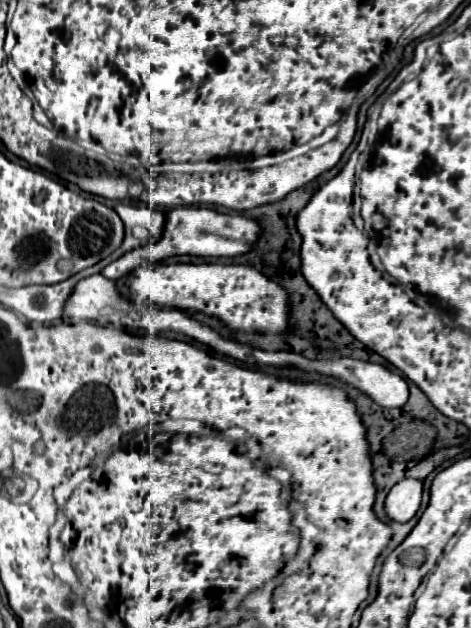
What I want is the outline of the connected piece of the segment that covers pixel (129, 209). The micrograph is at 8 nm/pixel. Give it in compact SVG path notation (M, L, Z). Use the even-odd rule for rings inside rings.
M120 202L114 208L124 222L124 242L120 246L122 252L128 252L142 244L152 244L160 238L164 228L164 212L158 208L152 208L148 204L132 204L132 202Z

